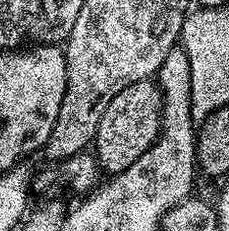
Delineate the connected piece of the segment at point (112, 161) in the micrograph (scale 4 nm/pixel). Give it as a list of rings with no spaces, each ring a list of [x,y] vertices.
[[[152,79],[140,80],[127,90],[119,90],[103,113],[99,130],[91,148],[101,166],[102,173],[116,174],[127,170],[131,162],[141,158],[161,133],[161,90]]]

